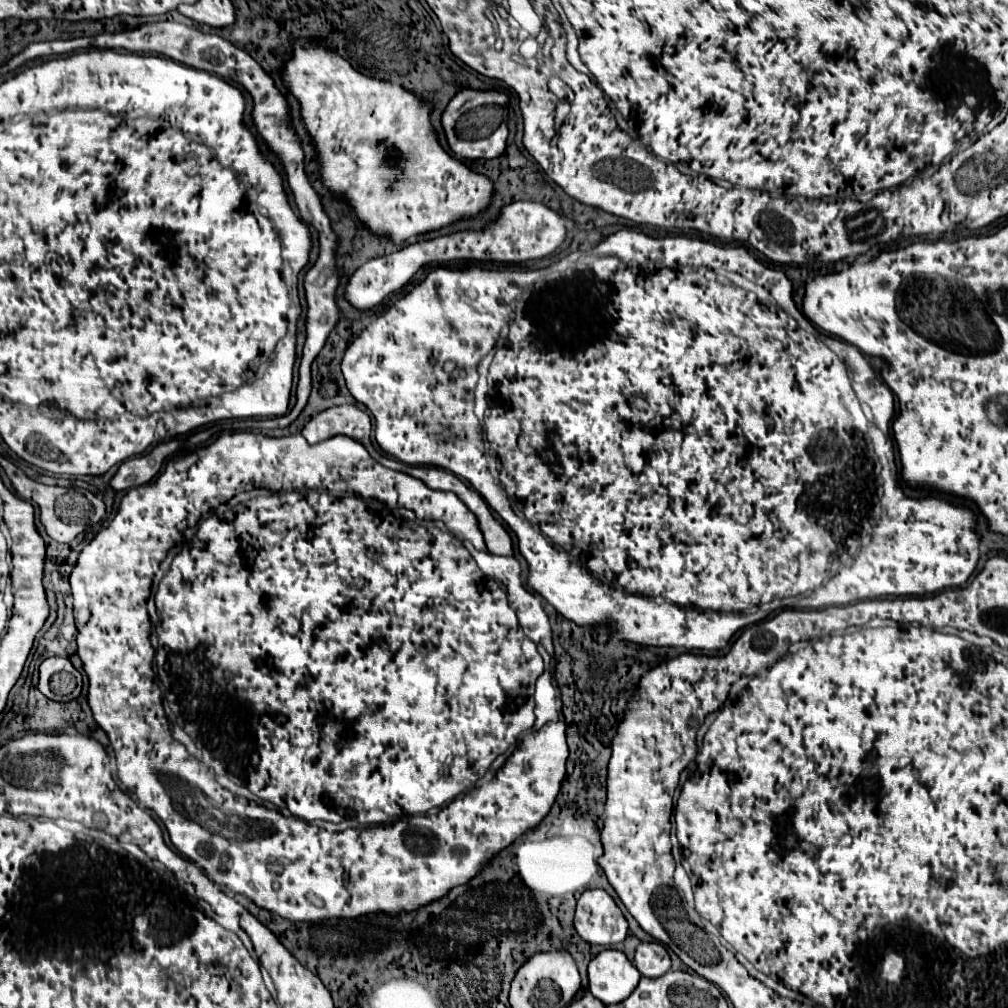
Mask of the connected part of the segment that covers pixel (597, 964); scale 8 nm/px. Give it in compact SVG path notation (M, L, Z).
M605 949L589 963L589 991L605 1005L625 1001L639 983L637 967L623 951Z

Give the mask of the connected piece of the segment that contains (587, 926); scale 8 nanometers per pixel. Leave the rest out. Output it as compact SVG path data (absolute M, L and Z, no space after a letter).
M605 889L581 893L573 925L577 933L591 945L621 943L629 933L625 915Z

